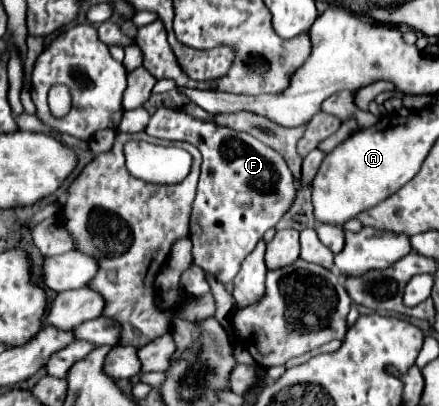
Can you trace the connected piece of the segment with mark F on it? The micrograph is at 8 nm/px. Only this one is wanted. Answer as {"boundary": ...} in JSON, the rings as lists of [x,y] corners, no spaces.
{"boundary":[[[159,108],[145,132],[163,140],[191,142],[203,154],[201,186],[197,188],[189,224],[193,262],[213,274],[221,284],[233,282],[243,258],[285,216],[295,200],[295,180],[283,156],[251,134],[235,132],[215,122],[201,122],[171,108]]]}

